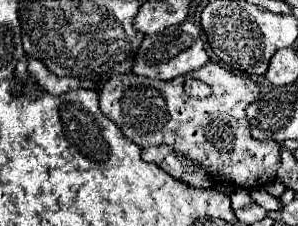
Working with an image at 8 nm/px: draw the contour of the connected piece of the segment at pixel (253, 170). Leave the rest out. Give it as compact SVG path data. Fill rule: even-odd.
M208 62L206 66L170 82L136 74L110 78L100 90L100 110L140 148L168 144L178 156L196 162L216 180L242 188L262 188L276 180L280 168L280 146L274 140L254 140L250 136L250 124L244 110L258 98L258 94L260 88L248 74ZM188 78L198 78L210 84L212 96L206 100L188 98L182 88Z

